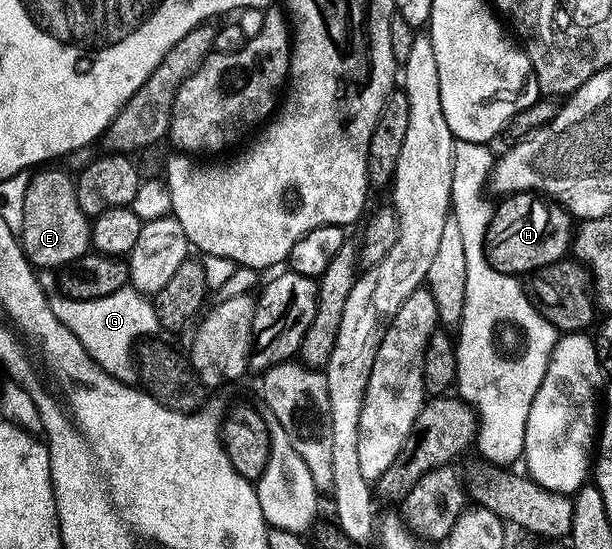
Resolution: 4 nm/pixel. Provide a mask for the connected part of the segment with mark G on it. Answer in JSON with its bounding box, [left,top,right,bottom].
[51,285,160,381]

